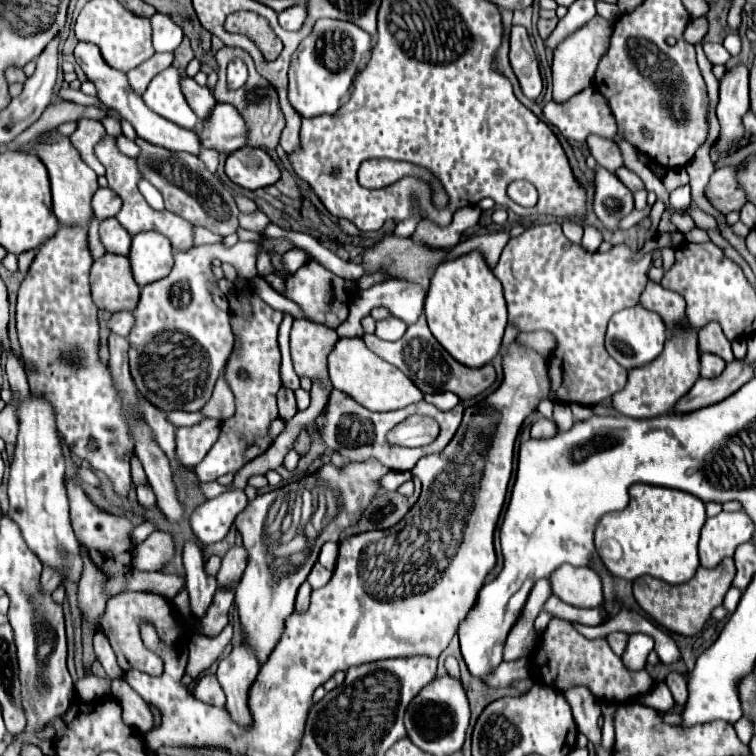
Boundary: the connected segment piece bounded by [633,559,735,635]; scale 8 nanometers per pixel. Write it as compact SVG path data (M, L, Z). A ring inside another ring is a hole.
M723 559L715 569L699 567L693 579L681 585L669 585L661 579L643 575L633 581L633 597L639 603L639 607L649 617L653 617L661 627L679 635L697 635L703 629L703 625L711 619L711 611L723 603L723 597L731 587L733 577L735 577L733 559Z

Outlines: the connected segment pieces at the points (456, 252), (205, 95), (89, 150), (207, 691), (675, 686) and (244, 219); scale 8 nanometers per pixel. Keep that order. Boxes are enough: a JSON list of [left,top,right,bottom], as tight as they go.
[[445,231,509,269],[181,77,215,121],[69,119,105,175],[193,675,225,707],[665,671,687,707],[239,211,269,233]]

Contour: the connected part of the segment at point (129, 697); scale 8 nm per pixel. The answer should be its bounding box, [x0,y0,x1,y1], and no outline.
[111,679,153,733]

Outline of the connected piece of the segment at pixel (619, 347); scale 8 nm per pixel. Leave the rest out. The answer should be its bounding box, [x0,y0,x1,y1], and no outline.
[605,305,667,369]

